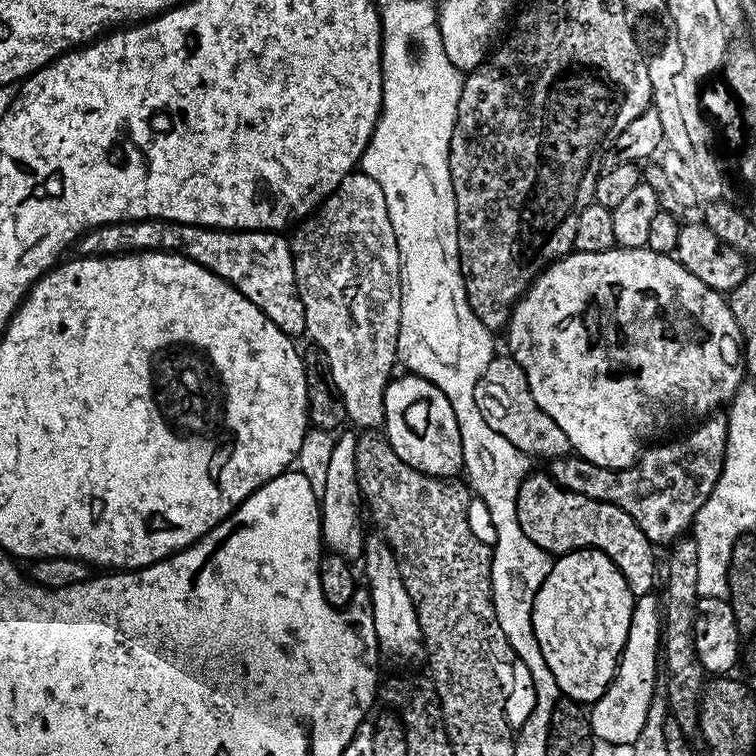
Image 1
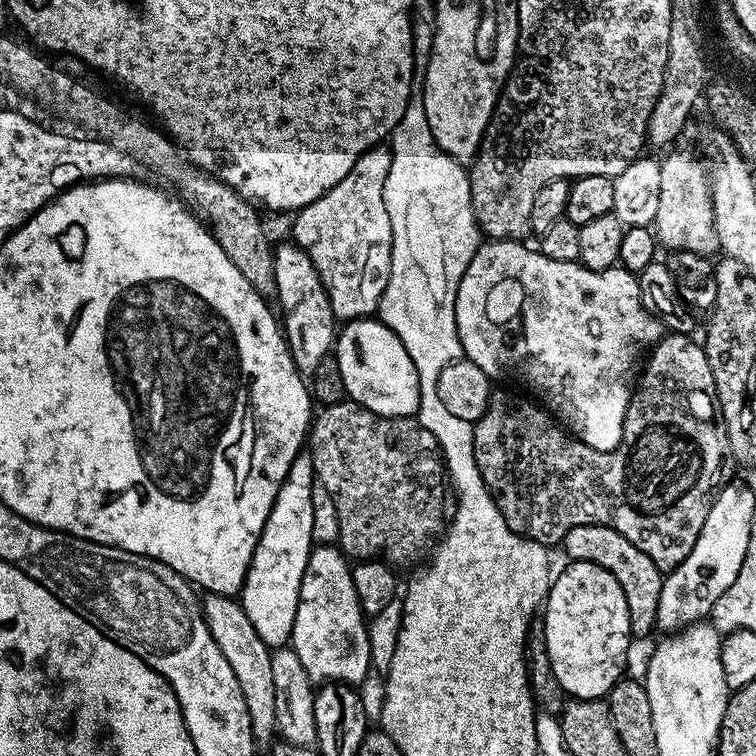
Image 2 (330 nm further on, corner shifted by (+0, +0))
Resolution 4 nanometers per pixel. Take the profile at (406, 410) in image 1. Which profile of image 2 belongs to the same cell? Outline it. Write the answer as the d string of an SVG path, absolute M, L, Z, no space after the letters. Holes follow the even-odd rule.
M378 318L349 320L339 329L334 341L334 354L338 358L338 370L342 370L342 382L346 382L346 393L361 408L369 408L379 416L415 417L420 411L420 379L414 362L410 362L410 354L406 354L406 346Z

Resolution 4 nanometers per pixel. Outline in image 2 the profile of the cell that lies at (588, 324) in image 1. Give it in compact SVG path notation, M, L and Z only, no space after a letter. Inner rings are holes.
M488 240L470 258L454 302L463 359L474 362L489 378L505 372L521 380L576 439L599 452L614 450L622 438L638 369L649 349L659 343L662 325L642 302L640 282L633 273L619 266L599 272L579 262L554 262L526 245L519 240Z

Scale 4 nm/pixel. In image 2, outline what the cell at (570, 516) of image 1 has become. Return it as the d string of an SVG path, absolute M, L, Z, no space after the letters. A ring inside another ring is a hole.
M574 524L565 531L562 549L569 561L585 560L591 564L602 566L618 578L622 586L622 594L626 594L626 606L630 610L630 630L633 637L648 636L656 628L658 618L658 600L662 593L664 576L660 568L634 542L622 538L618 530L607 528L601 524Z

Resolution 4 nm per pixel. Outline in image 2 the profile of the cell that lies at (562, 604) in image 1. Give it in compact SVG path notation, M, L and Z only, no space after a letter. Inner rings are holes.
M574 560L567 566L569 568L566 569L561 576L559 573L559 575L553 579L548 590L546 603L542 608L542 619L544 621L544 629L546 630L546 650L550 658L550 666L554 666L554 678L558 678L562 690L569 697L578 700L599 700L607 697L608 691L625 675L624 667L628 664L628 647L634 643L634 637L630 630L630 610L626 606L626 594L622 594L622 586L618 582L618 578L614 578L614 574L610 574L610 570L606 570L602 566L591 564L585 560Z

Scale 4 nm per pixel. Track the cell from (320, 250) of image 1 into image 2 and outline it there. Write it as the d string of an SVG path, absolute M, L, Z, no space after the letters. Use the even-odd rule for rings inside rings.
M377 146L366 150L366 154L354 162L354 170L350 170L350 174L346 174L338 186L299 209L294 216L296 221L292 224L291 239L314 262L314 270L318 270L318 278L322 278L330 298L332 313L340 322L371 317L379 309L380 299L388 285L392 269L392 227L390 214L386 210L384 187L386 174L390 174L391 161L391 147Z

